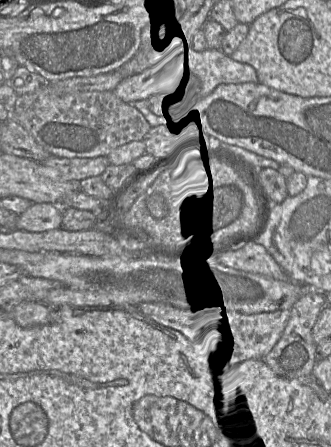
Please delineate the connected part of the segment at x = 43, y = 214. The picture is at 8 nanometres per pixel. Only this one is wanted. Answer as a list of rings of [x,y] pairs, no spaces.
[[[33,203],[18,215],[16,229],[44,232],[61,228],[63,207],[50,203]]]

